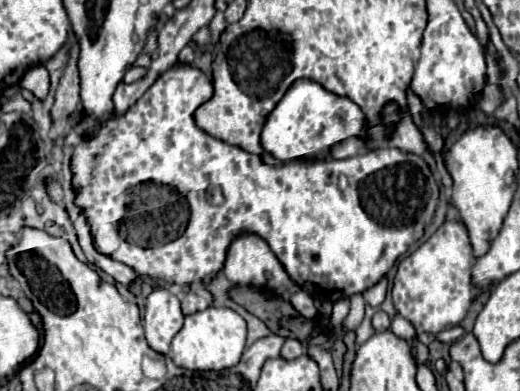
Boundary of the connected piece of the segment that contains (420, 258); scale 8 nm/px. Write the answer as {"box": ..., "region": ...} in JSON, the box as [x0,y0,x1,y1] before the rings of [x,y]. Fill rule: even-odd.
{"box":[392,220,472,334],"region":[[[460,220],[444,222],[416,252],[398,264],[392,288],[392,302],[400,316],[410,320],[420,332],[438,334],[462,322],[472,304],[470,284],[472,246]]]}

